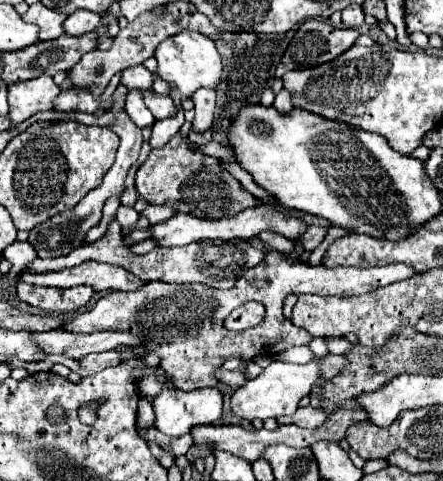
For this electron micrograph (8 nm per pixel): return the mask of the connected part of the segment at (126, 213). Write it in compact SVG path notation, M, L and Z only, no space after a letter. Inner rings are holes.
M120 205L118 215L116 215L116 221L120 223L122 233L128 237L128 235L136 229L136 223L138 223L138 213L136 213L134 209L130 209L130 207L122 207L122 205Z

